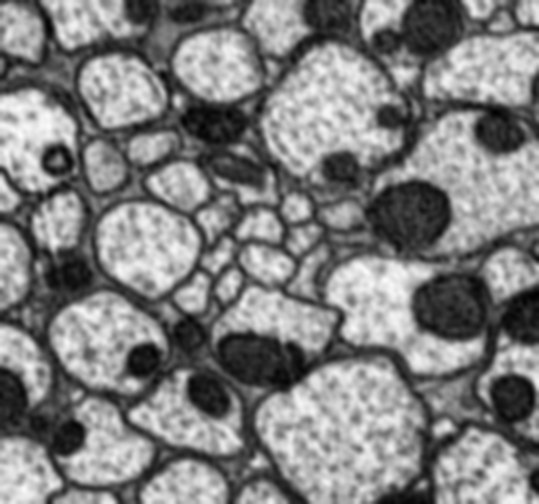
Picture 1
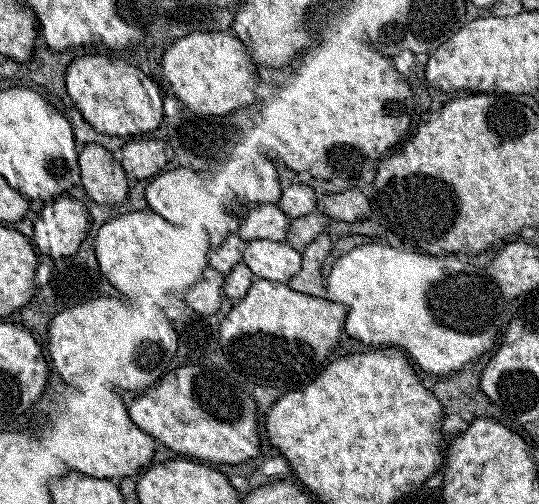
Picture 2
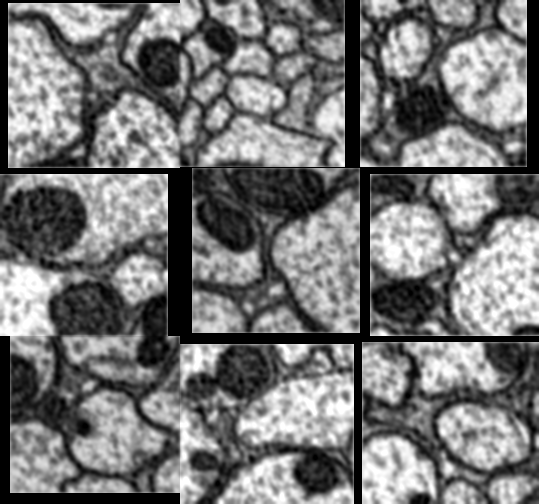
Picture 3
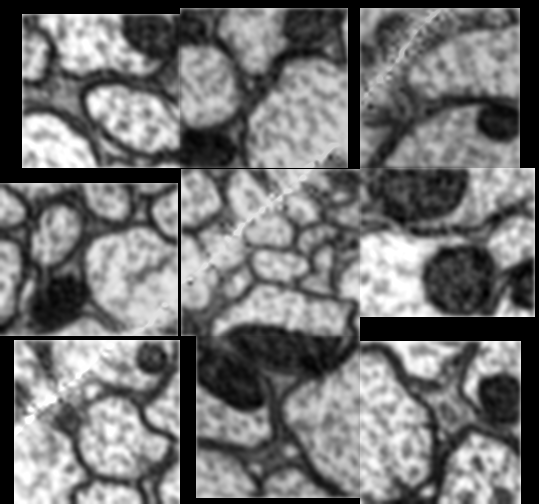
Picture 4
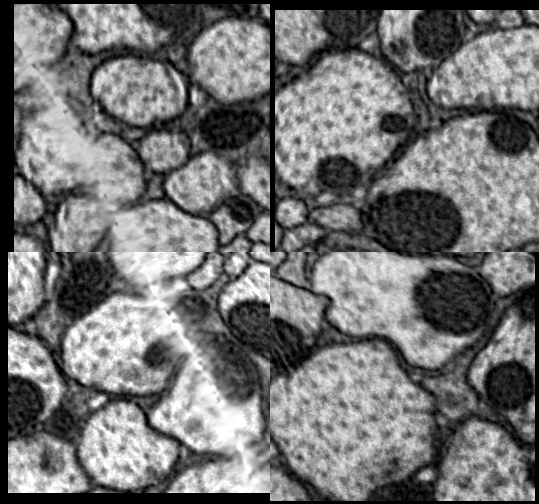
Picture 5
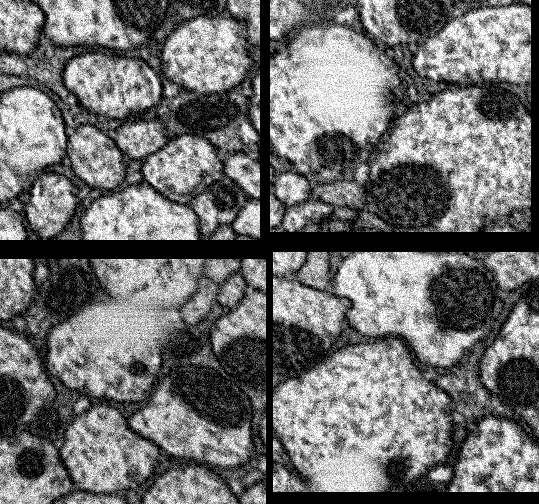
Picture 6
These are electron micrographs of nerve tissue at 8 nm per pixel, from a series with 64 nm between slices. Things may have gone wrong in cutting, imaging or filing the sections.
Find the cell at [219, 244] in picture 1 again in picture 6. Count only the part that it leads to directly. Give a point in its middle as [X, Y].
[220, 267]

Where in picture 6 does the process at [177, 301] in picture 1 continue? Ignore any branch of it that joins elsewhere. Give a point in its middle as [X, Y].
[198, 307]

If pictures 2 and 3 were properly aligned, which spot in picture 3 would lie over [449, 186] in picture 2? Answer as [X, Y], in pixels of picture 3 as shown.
[73, 199]

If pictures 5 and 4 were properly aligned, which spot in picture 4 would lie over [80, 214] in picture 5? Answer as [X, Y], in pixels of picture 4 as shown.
[62, 219]

